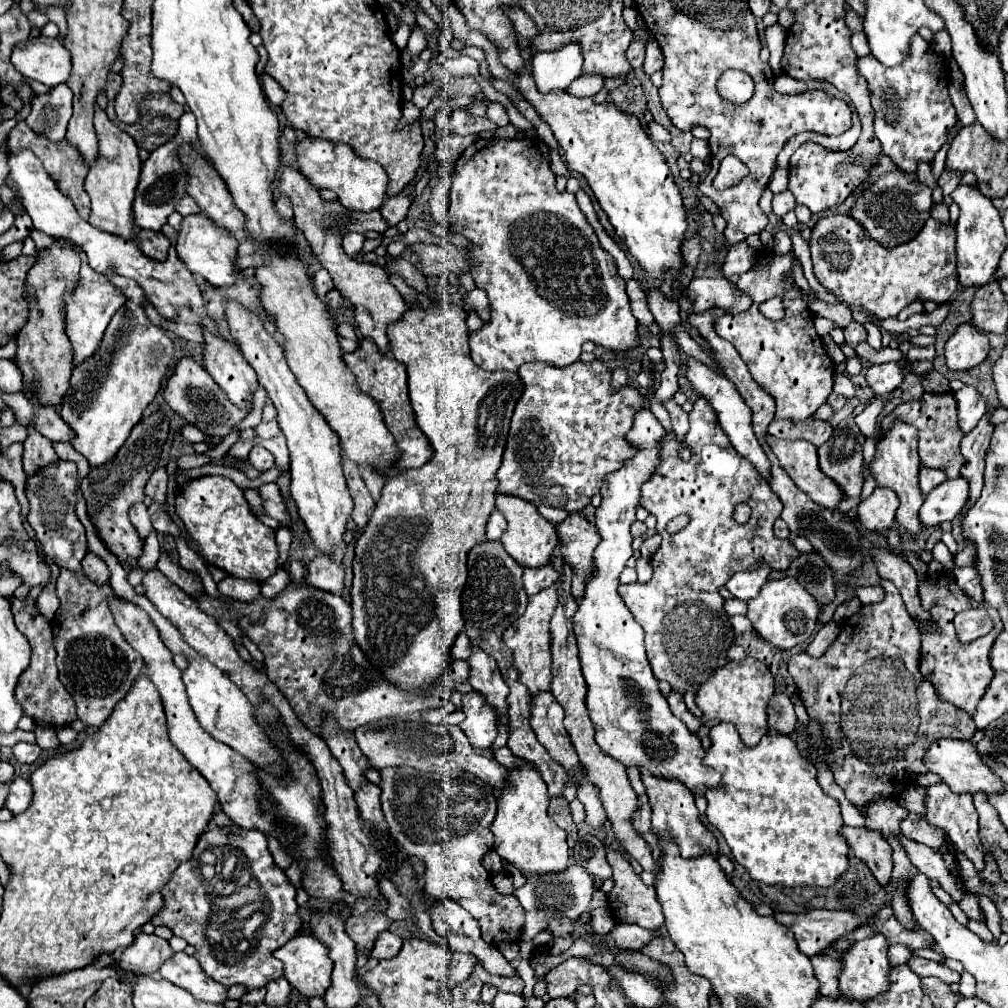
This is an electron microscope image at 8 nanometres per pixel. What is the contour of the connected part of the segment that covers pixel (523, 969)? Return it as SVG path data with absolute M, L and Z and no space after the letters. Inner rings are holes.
M527 959L520 961L516 970L525 983L522 996L524 1000L527 1001L533 995L533 988L536 983L534 971L530 967Z

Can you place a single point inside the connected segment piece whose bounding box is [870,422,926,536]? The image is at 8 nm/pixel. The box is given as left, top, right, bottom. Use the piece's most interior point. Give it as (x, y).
(897, 464)

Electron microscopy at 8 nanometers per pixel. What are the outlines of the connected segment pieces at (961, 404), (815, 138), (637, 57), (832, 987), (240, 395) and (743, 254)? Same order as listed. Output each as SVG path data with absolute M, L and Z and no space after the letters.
M964 386L962 390L954 392L954 398L958 402L958 424L964 432L970 432L984 416L986 400L974 386Z
M852 110L852 126L850 130L846 130L846 134L842 136L824 136L824 134L806 134L808 142L816 142L820 146L826 146L826 148L832 148L832 150L848 150L850 146L856 144L860 136L860 120L858 120L858 114Z
M632 40L630 48L628 48L628 52L626 52L626 56L628 56L628 60L630 60L630 64L632 64L634 70L640 70L642 64L644 64L644 48L646 48L644 42Z
M816 954L810 960L814 966L814 974L820 980L820 994L836 1000L840 996L840 992L838 992L838 970L840 970L838 958Z
M206 338L204 366L214 382L226 392L228 400L244 410L252 410L252 396L258 390L258 376L252 366L246 362L242 352L228 344L224 338Z
M745 241L734 244L729 248L725 263L723 264L723 275L727 280L734 274L742 274L752 268L756 261L756 254Z

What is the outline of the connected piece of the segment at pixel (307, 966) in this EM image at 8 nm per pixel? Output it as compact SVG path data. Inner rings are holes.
M300 906L298 910L298 916L302 918L302 926L298 930L298 934L288 940L282 948L278 948L274 952L274 956L278 960L284 962L284 978L290 982L290 986L294 986L300 994L304 996L324 996L324 992L328 990L330 986L330 974L332 974L332 968L334 968L334 962L330 960L330 950L328 946L324 946L312 932L310 932L310 908L306 906Z

